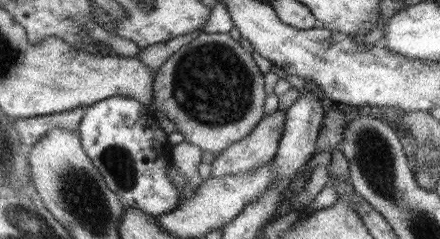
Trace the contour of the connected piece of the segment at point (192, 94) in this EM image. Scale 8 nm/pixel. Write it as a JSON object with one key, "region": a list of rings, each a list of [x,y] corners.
{"region":[[[200,33],[172,54],[153,76],[154,105],[175,125],[175,130],[183,134],[185,142],[196,146],[201,152],[208,151],[217,157],[234,142],[245,140],[247,134],[264,118],[267,97],[265,76],[252,59],[251,53],[232,39],[230,33]]]}

